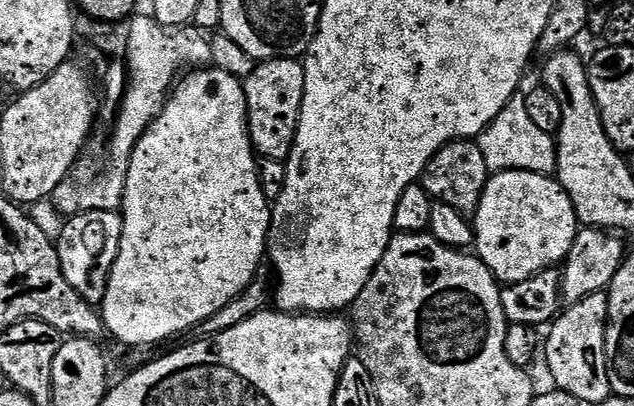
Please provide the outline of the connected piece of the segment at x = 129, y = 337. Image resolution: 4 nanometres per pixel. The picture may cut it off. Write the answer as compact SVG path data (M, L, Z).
M212 66L190 71L174 87L159 118L155 118L155 122L151 122L151 126L145 131L143 138L139 138L139 146L135 146L135 150L131 154L125 197L119 209L123 222L121 245L119 254L115 258L115 266L111 270L111 278L107 282L105 300L99 306L102 321L110 337L113 335L115 339L122 340L123 343L130 344L133 348L145 348L148 344L161 344L164 340L171 339L172 336L181 336L184 332L191 331L192 328L200 329L258 276L260 268L257 267L260 266L261 260L263 264L267 256L271 201L265 197L259 186L257 162L258 157L253 151L253 143L249 137L249 115L247 114L244 83L236 80L231 74Z

